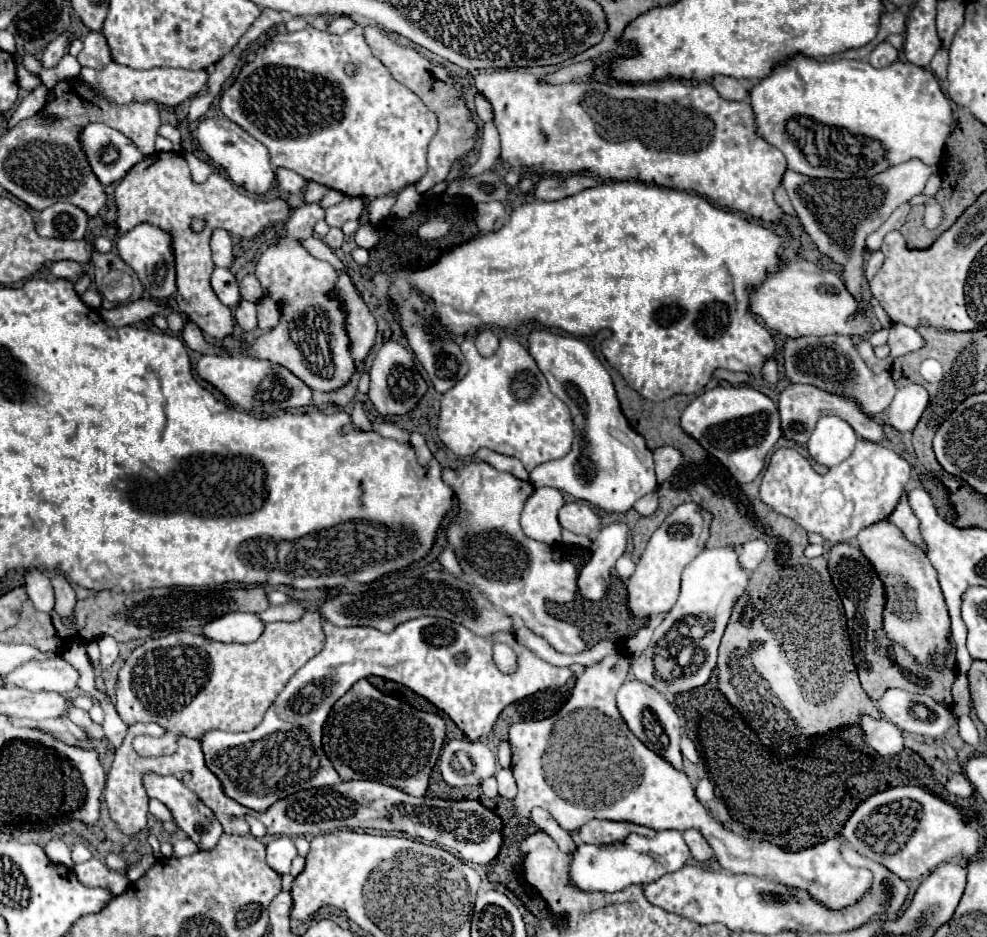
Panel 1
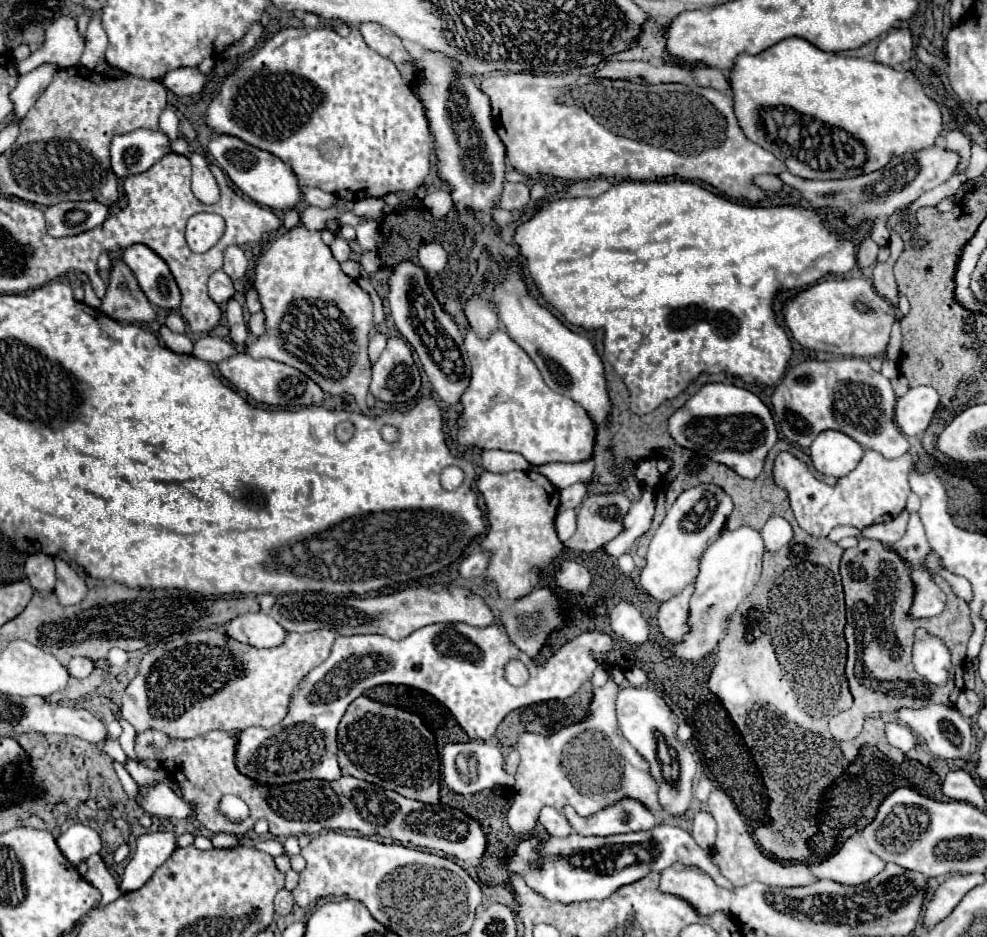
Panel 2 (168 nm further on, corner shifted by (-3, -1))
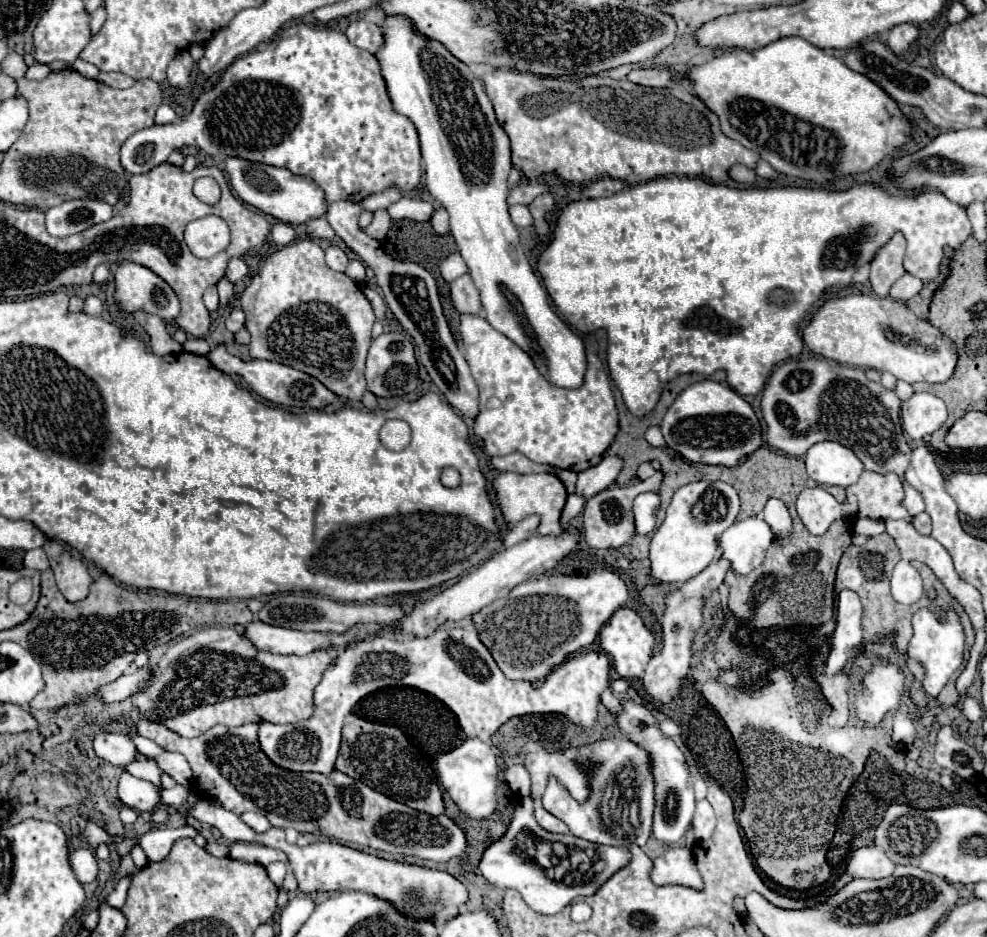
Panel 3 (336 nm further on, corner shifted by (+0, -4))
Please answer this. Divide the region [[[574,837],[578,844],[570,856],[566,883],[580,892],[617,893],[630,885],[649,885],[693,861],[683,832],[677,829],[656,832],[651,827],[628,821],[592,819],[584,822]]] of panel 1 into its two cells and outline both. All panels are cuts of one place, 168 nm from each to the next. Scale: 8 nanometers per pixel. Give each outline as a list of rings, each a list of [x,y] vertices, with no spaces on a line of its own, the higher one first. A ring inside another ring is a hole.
[[[592,819],[584,822],[577,829],[574,837],[578,843],[607,845],[614,841],[622,841],[629,833],[652,837],[657,832],[651,827],[638,825],[628,821],[612,821],[611,819]]]
[[[677,829],[657,831],[652,837],[629,833],[622,841],[614,841],[607,845],[578,843],[570,856],[566,883],[580,889],[580,892],[617,893],[630,885],[649,885],[666,873],[679,871],[692,861],[692,854],[686,845],[683,832]]]

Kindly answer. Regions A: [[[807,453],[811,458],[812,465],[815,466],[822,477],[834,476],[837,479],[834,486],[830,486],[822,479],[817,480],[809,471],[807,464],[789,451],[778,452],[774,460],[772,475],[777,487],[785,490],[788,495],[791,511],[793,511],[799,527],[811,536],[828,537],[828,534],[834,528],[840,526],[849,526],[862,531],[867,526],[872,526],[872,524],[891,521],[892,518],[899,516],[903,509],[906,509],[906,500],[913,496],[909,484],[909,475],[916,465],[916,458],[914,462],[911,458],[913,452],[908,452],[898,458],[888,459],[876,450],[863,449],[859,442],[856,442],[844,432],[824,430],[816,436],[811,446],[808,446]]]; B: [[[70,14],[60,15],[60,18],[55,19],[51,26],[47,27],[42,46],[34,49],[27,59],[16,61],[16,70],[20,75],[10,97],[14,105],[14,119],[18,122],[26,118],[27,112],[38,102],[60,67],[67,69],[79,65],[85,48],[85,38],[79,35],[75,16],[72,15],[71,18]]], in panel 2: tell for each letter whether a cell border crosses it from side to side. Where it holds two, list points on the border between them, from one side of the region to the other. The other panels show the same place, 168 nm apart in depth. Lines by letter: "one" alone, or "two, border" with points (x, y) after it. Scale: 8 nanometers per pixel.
A: two, border (864, 449), (856, 465), (837, 479)
B: two, border (59, 67), (51, 62), (46, 62), (20, 75)

